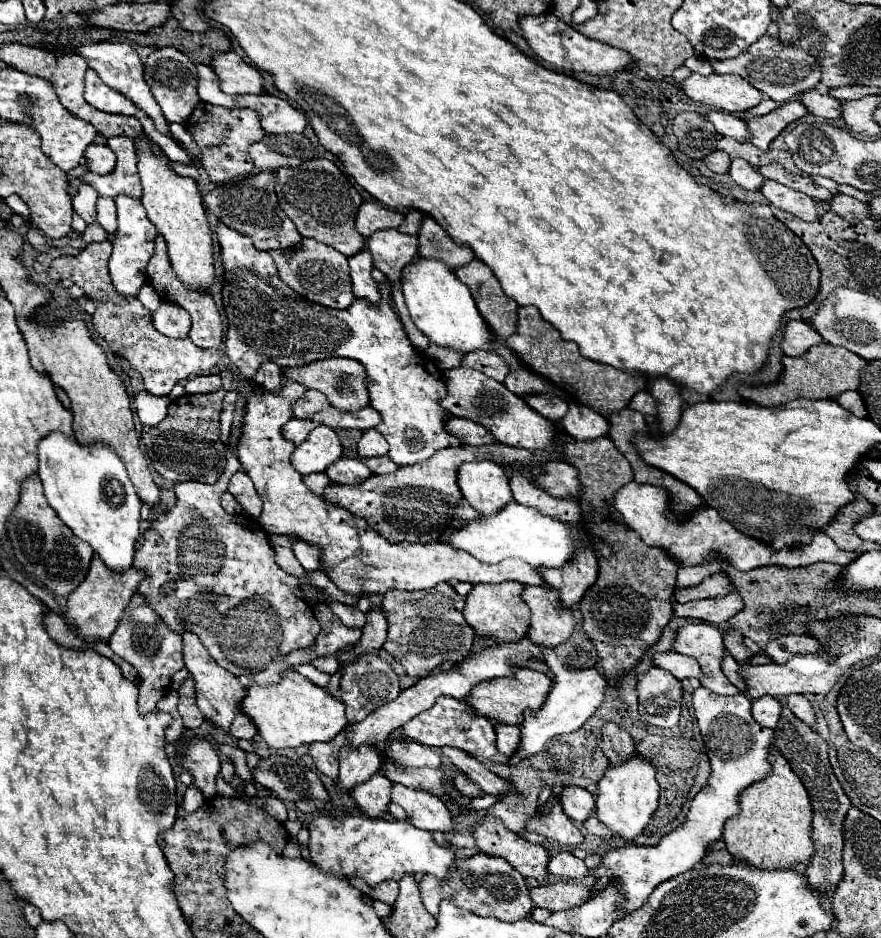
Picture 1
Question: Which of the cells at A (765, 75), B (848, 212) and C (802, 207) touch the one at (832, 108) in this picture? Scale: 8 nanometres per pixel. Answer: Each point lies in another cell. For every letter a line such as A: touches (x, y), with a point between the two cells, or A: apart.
A: touches (808, 90)
B: apart
C: apart

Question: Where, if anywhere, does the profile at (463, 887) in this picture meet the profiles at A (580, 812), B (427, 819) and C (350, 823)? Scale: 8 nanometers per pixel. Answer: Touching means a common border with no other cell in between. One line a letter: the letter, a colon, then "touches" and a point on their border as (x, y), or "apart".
A: apart
B: apart
C: touches (448, 875)

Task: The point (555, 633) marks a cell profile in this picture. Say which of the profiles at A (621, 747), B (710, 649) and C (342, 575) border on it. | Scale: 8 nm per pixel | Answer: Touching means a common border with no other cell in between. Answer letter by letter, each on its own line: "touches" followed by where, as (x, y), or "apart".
A: apart
B: apart
C: touches (533, 585)

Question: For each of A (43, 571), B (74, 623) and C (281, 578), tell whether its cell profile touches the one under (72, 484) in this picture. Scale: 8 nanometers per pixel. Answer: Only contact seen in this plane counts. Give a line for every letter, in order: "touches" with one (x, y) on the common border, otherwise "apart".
A: touches (61, 518)
B: touches (109, 568)
C: touches (134, 556)

